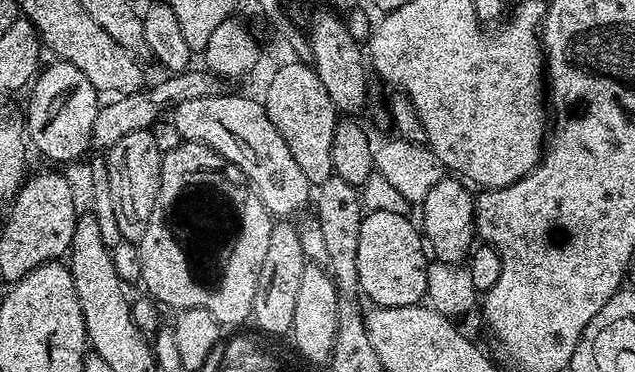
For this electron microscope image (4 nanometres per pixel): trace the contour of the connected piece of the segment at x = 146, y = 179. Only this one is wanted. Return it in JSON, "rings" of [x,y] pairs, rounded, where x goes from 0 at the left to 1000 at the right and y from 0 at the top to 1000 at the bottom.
{"rings":[[[236,349],[206,352],[206,363],[194,363],[181,395],[169,403],[164,425],[169,449],[169,481],[175,481],[175,535],[181,546],[181,591],[187,599],[187,632],[192,648],[219,653],[225,632],[231,632],[231,599],[238,599],[238,578],[244,567],[244,546],[250,524],[254,489],[254,427],[257,414],[246,395],[246,374]]]}

